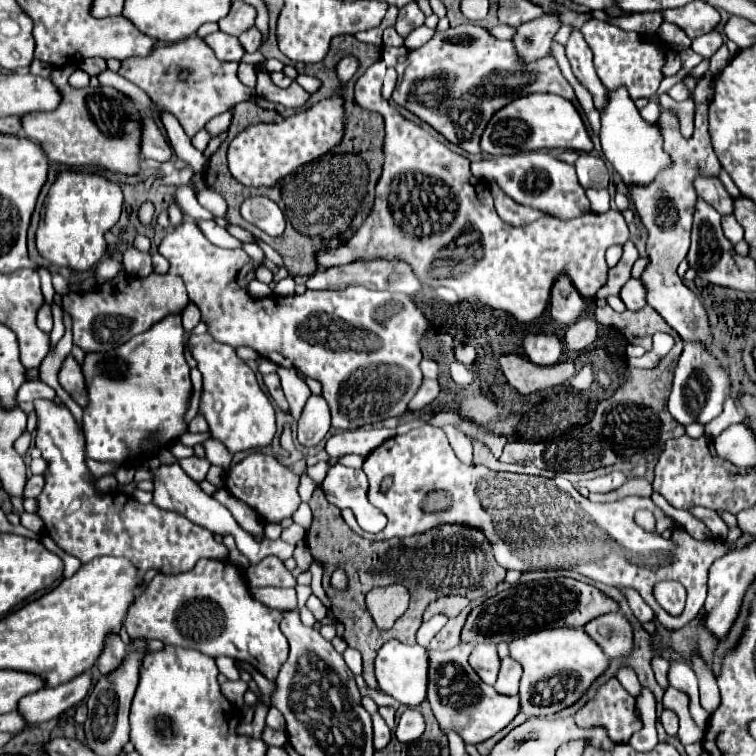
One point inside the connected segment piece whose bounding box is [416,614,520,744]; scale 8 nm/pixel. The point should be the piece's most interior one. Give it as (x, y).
(454, 690)

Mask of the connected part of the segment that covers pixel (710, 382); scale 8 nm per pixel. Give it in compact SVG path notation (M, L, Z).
M696 342L684 344L682 356L674 370L674 386L672 386L670 400L668 400L668 410L672 418L680 422L682 426L688 426L692 422L708 424L722 412L724 392L728 384L730 384L730 376L720 356L720 350L710 352L702 344L696 344Z

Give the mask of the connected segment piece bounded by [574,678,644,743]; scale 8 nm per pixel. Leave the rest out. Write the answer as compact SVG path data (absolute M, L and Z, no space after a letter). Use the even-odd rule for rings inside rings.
M616 678L598 686L594 700L576 712L578 726L604 726L616 743L628 743L630 736L642 730L642 720L636 718L634 698L622 688Z

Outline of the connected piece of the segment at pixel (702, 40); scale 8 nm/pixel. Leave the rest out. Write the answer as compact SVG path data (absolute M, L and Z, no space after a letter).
M712 30L712 32L696 38L690 48L692 48L696 54L700 54L702 58L712 58L712 54L714 54L722 44L724 44L722 34L716 32L716 30Z

